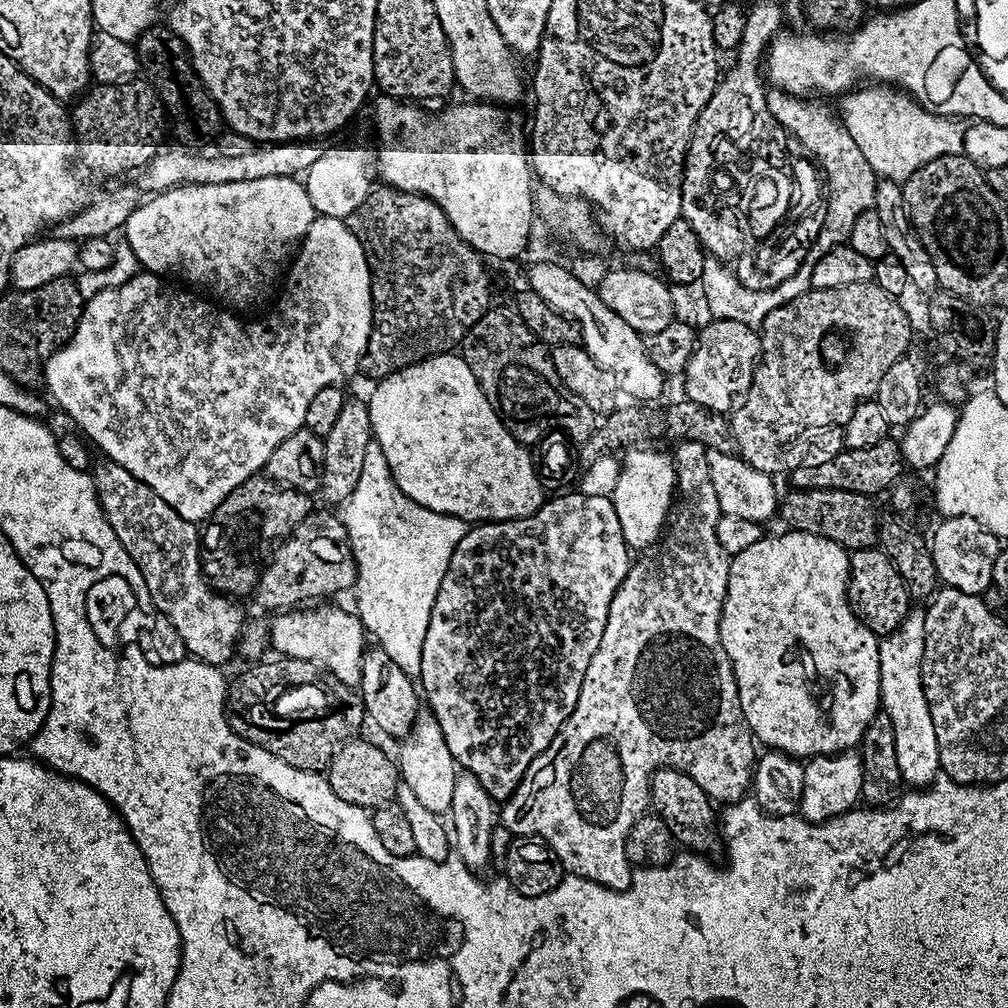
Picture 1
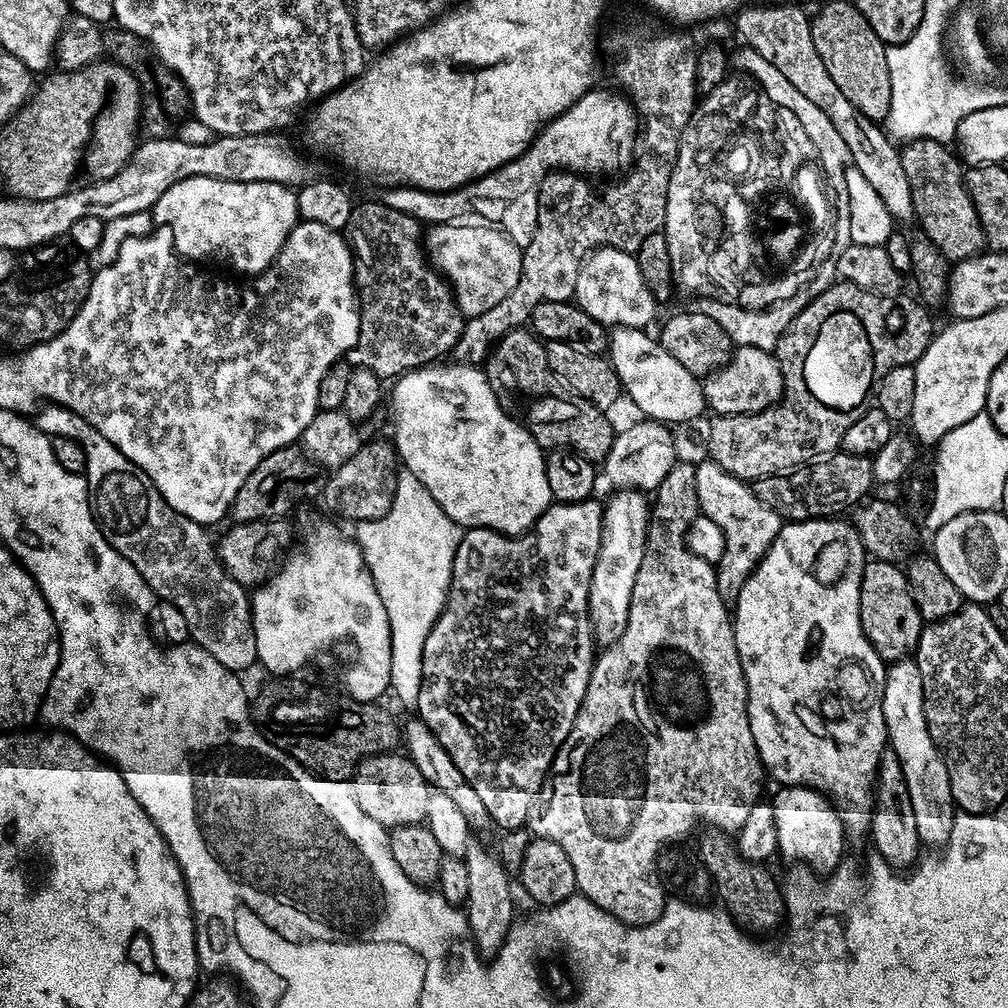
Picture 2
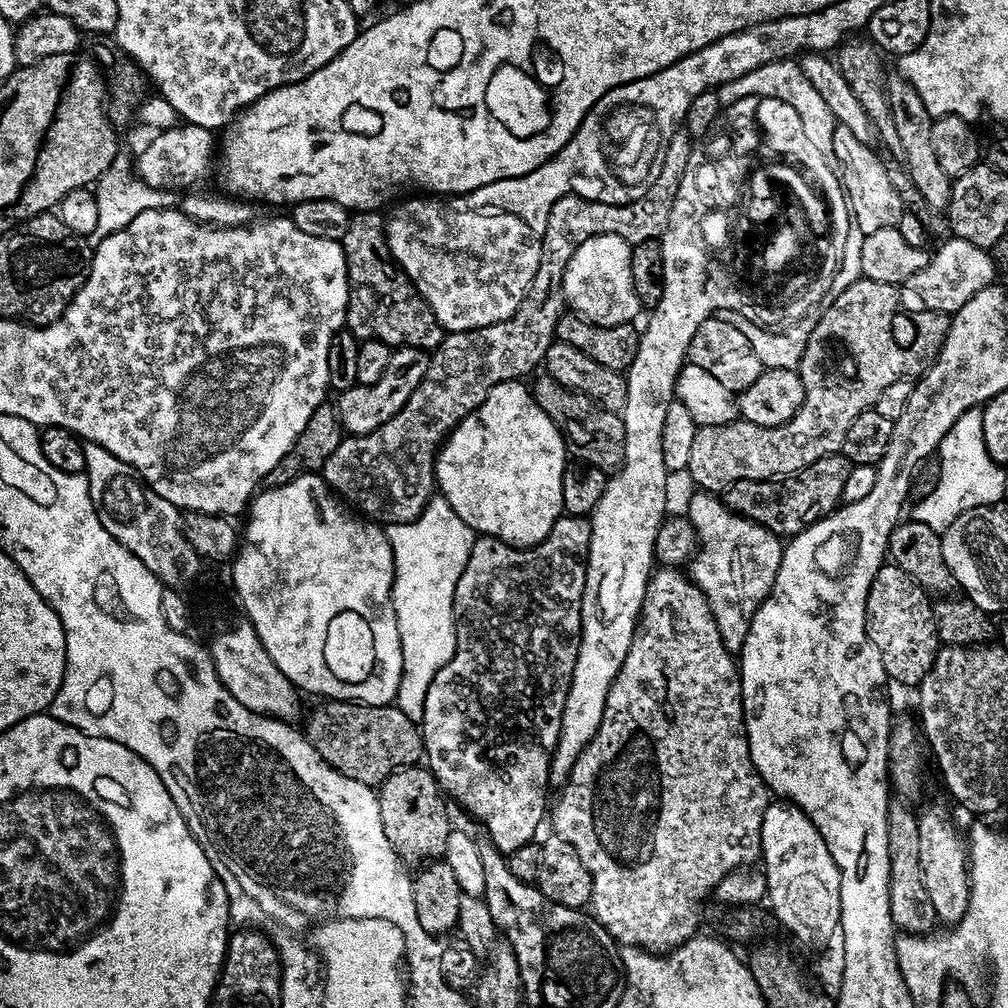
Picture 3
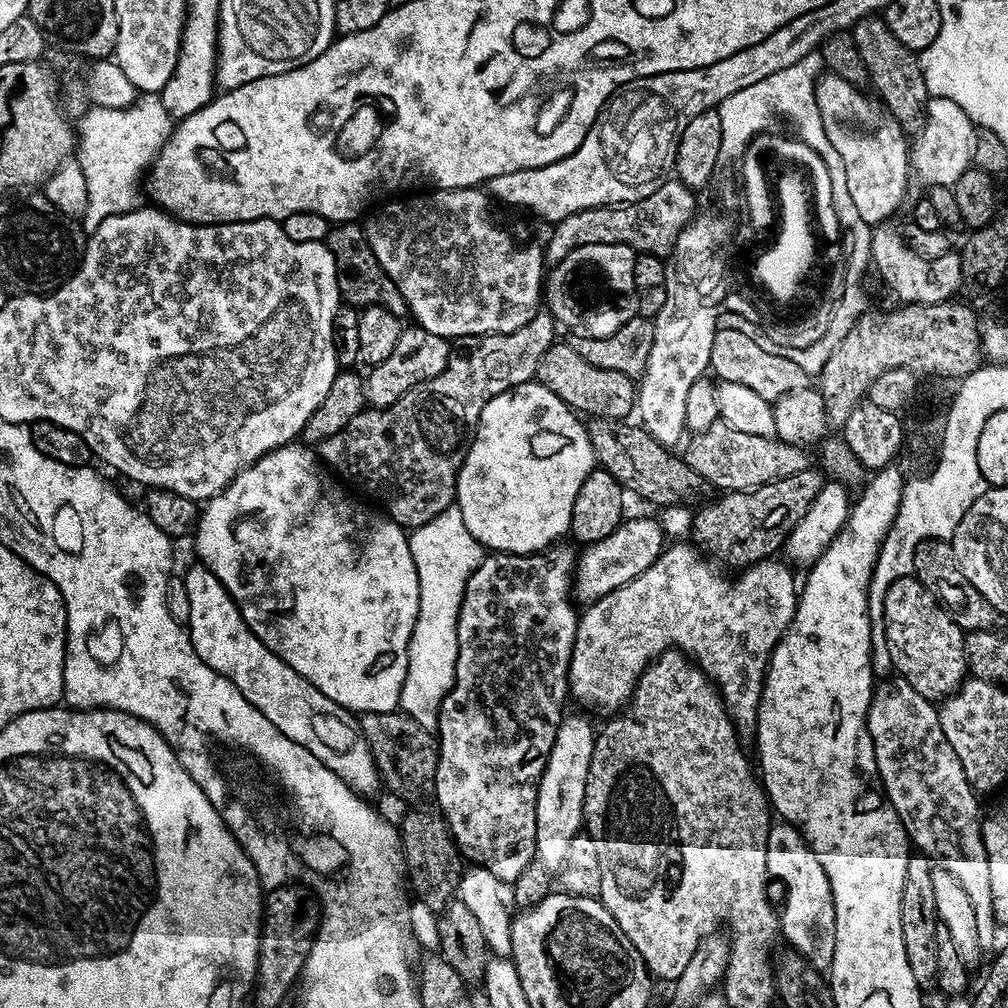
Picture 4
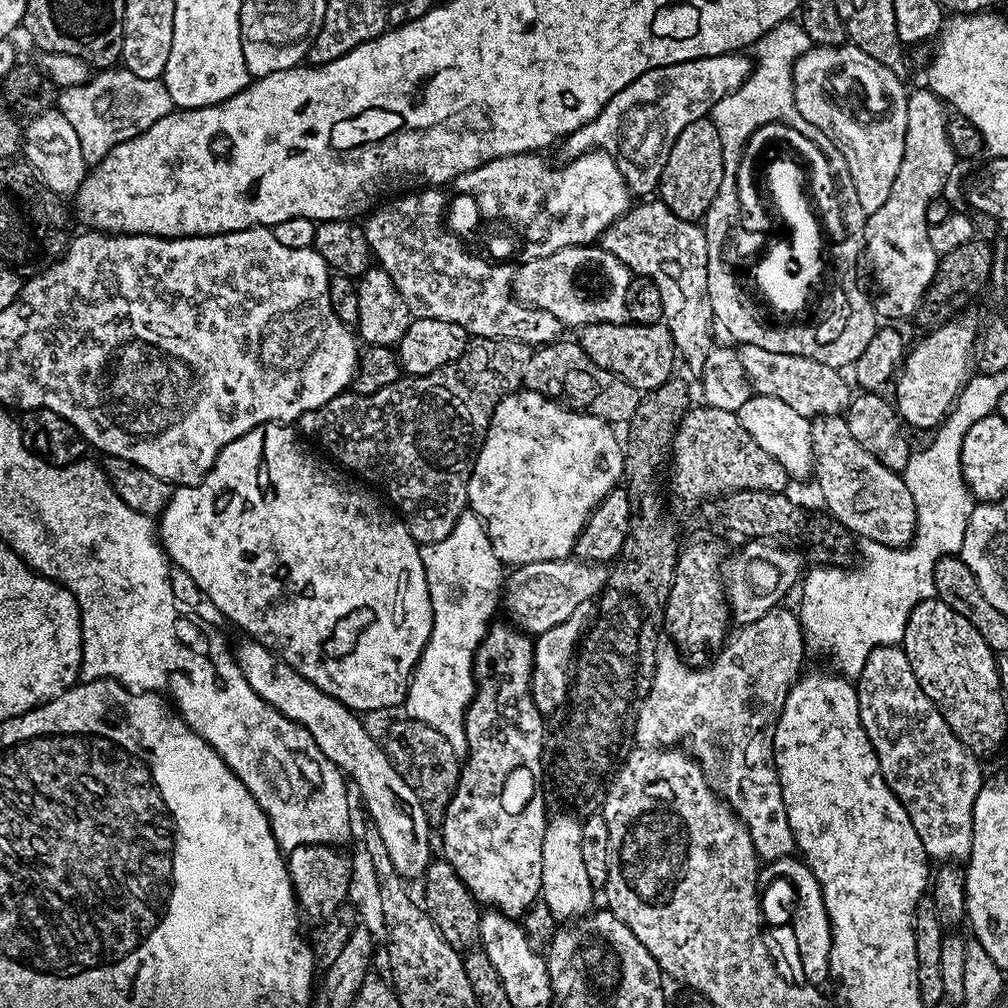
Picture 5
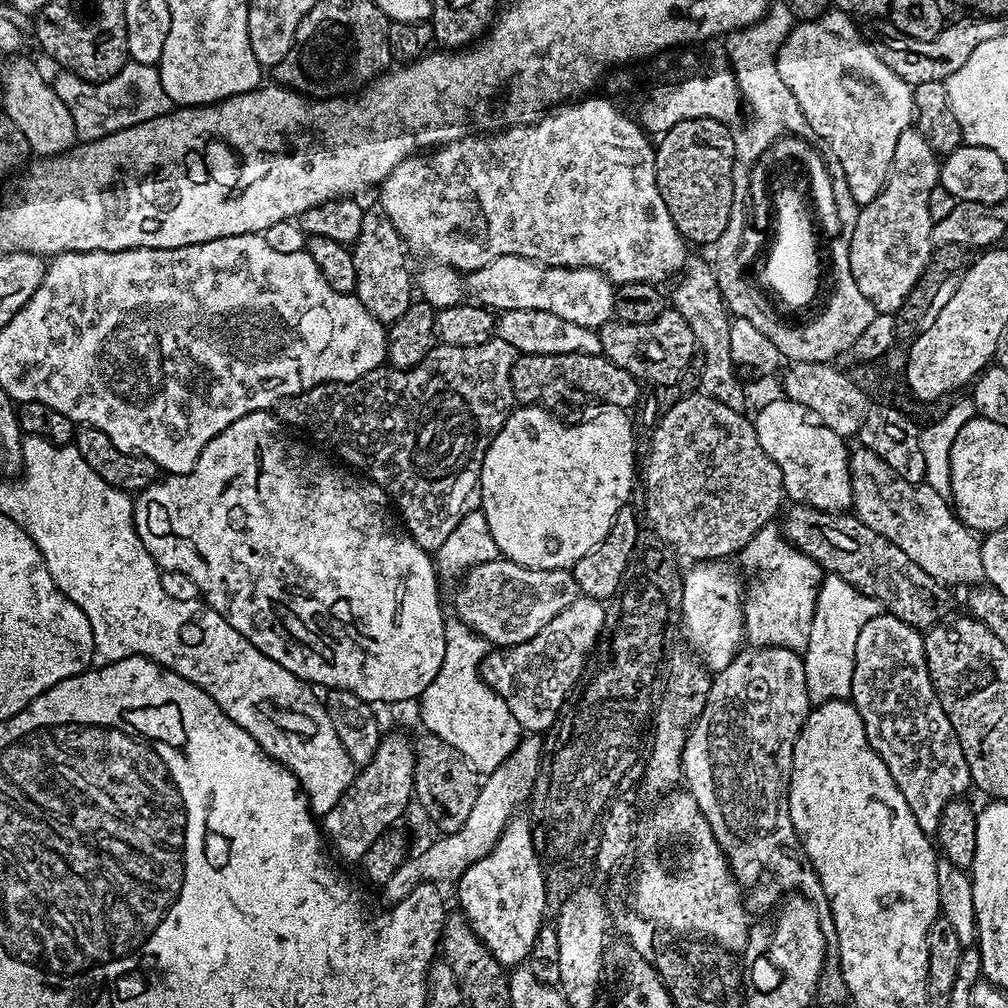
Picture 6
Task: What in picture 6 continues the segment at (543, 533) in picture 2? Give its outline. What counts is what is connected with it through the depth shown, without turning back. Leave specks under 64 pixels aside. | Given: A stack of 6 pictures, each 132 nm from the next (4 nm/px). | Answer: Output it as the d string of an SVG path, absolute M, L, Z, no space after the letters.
M520 819L509 820L490 854L471 864L454 884L460 899L459 911L468 919L486 950L505 966L520 966L527 961L534 938L538 938L538 930L546 922L544 907L550 904L544 871L532 841L533 825Z

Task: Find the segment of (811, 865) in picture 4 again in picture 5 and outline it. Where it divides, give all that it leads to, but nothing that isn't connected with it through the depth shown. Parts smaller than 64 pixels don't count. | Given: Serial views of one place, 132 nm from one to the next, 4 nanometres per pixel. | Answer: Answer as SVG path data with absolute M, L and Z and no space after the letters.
M784 857L782 859L769 861L761 869L761 877L769 879L775 875L790 876L794 880L793 884L798 891L798 904L795 914L790 923L790 931L796 935L796 948L800 952L804 952L804 976L803 979L809 985L823 985L823 980L829 979L828 959L830 958L830 950L832 949L832 923L828 917L828 911L824 905L824 899L821 894L821 886L810 867L797 857Z

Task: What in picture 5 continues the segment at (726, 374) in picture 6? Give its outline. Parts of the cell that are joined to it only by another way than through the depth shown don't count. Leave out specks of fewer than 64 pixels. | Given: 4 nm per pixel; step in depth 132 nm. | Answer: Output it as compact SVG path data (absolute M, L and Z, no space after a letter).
M659 198L649 200L652 200L649 204L637 203L629 208L627 214L618 218L600 235L598 244L599 247L608 244L608 252L624 263L629 272L638 276L648 276L654 282L654 286L658 286L664 307L663 323L667 324L672 332L672 340L682 353L682 360L693 368L693 373L699 374L703 372L708 353L714 347L712 336L708 333L708 327L713 327L714 320L710 298L707 297L706 234L697 221L678 218L678 214L674 214L674 210L670 210Z

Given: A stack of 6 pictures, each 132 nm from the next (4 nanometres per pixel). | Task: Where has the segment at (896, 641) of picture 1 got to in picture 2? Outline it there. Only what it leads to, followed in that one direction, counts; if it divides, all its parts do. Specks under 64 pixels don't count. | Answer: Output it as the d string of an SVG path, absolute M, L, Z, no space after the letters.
M905 658L887 665L884 674L882 714L888 731L888 744L894 750L894 754L898 754L898 762L902 762L902 774L906 774L906 790L910 790L910 802L914 805L914 819L921 845L942 846L950 838L958 807L951 793L946 762L940 756L928 729L924 713L922 674L915 659Z

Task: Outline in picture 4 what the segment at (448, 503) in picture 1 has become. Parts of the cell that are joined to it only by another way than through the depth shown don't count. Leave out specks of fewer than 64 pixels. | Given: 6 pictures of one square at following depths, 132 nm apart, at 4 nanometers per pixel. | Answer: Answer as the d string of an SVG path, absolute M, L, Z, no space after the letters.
M519 384L490 398L490 402L482 406L476 435L472 437L456 479L454 504L462 510L466 530L470 530L485 549L529 556L569 535L574 498L578 498L582 482L586 482L595 467L596 455L585 421L545 384Z

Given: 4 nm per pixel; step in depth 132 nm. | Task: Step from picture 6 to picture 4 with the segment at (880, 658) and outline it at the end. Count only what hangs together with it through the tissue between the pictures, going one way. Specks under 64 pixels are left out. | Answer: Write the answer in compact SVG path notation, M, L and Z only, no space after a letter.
M884 678L884 680L875 685L872 690L872 701L868 707L868 729L870 730L870 738L874 746L874 758L876 765L880 771L880 783L884 785L884 794L888 801L894 806L894 810L898 814L898 818L902 822L902 826L908 831L909 841L913 845L916 844L921 853L927 856L929 860L935 862L939 867L944 868L950 874L954 874L954 878L962 886L962 890L966 890L966 894L970 894L970 903L974 906L974 915L978 918L978 942L981 949L988 950L988 947L996 940L996 931L998 925L996 915L992 909L992 895L990 894L990 862L986 854L986 846L984 845L984 829L982 827L982 811L980 812L980 804L978 793L972 788L970 782L967 781L966 773L962 768L961 762L958 762L958 754L954 754L954 746L950 746L950 742L946 738L946 734L942 734L942 726L940 725L940 714L937 705L931 700L927 700L922 694L918 694L918 690L914 690L914 686L910 686L908 681L903 678L895 678L896 680L888 680L892 678Z

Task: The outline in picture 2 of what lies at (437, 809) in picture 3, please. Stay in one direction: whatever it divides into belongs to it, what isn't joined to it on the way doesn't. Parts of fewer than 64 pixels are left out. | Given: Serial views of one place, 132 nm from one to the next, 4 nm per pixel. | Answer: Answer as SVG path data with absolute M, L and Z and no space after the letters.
M391 751L381 752L378 756L369 756L368 759L361 762L350 780L352 793L358 806L362 806L362 810L366 814L370 814L370 818L374 818L374 822L378 822L383 828L389 830L407 824L421 823L428 814L430 795L430 785L422 778L422 770L418 770L418 766L414 766L414 762L408 759L407 755L396 755L395 751Z

